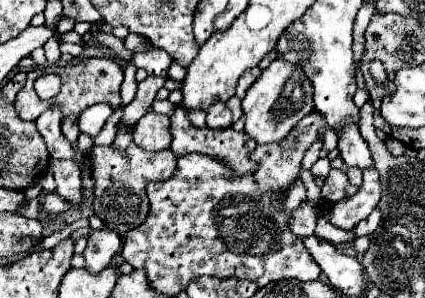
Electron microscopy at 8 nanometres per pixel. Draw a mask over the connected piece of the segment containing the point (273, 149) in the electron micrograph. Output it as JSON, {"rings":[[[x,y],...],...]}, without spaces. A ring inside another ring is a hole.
{"rings":[[[316,110],[310,112],[306,118],[302,118],[292,128],[292,132],[286,138],[282,138],[282,142],[266,144],[266,146],[256,146],[256,150],[254,150],[254,154],[250,158],[260,164],[260,168],[254,174],[254,180],[258,182],[258,190],[266,190],[266,194],[282,194],[282,190],[286,190],[286,186],[292,186],[298,180],[302,156],[308,150],[308,146],[318,138],[318,130],[320,128],[324,128],[324,148],[326,150],[334,150],[338,146],[338,136],[328,130],[322,114],[318,114]]]}

